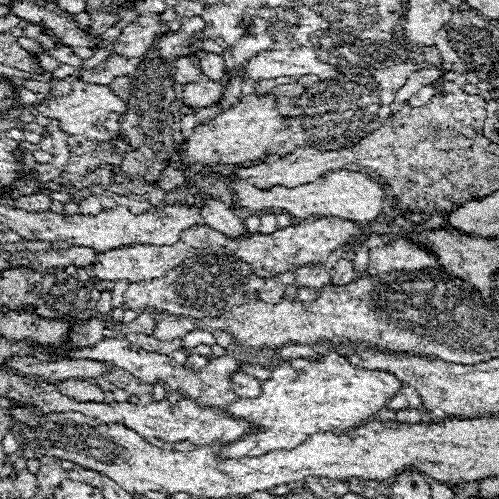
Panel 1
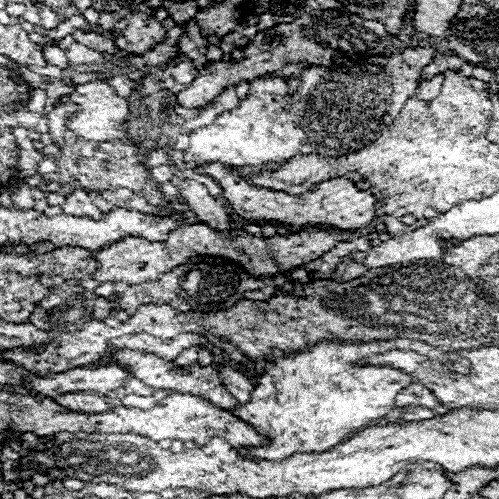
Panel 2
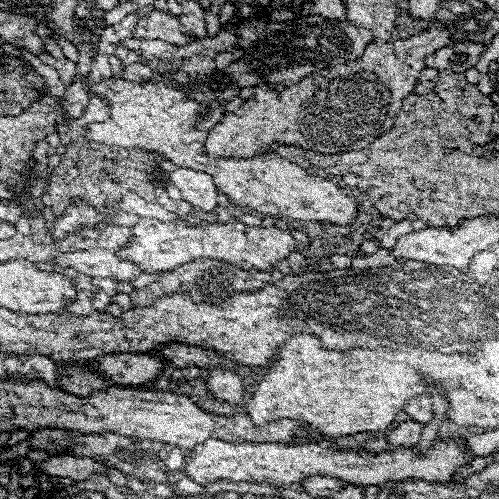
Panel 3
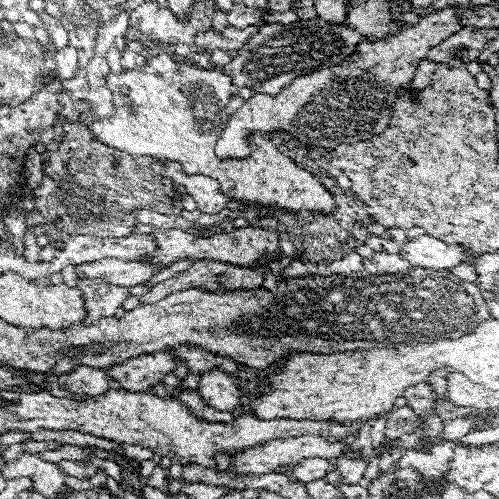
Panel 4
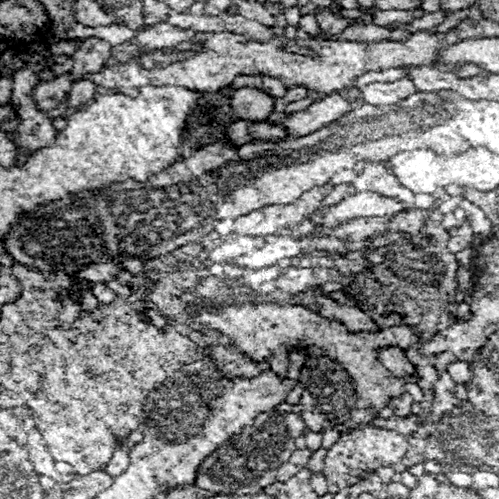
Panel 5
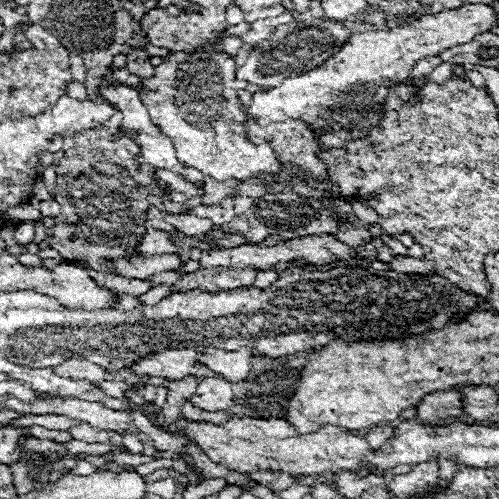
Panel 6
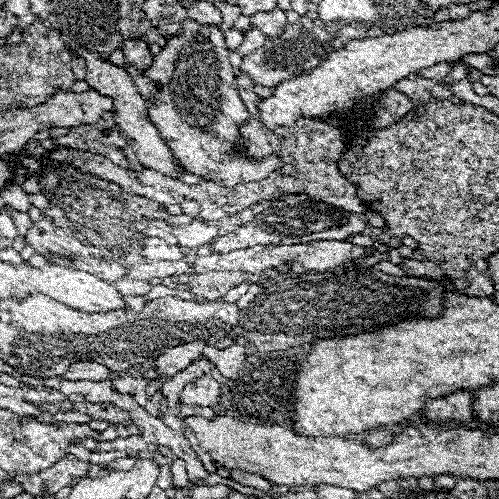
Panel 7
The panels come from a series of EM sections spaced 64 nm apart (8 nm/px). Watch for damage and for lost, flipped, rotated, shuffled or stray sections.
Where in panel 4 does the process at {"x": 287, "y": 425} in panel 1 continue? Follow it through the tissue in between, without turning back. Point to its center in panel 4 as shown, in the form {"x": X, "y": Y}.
{"x": 350, "y": 386}

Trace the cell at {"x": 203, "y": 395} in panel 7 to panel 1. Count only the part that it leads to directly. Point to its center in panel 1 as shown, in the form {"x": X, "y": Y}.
{"x": 248, "y": 387}

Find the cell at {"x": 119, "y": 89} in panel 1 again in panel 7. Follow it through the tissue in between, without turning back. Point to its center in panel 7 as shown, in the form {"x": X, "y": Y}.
{"x": 137, "y": 54}

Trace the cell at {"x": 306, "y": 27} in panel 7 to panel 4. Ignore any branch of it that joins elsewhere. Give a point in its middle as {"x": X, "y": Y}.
{"x": 281, "y": 54}

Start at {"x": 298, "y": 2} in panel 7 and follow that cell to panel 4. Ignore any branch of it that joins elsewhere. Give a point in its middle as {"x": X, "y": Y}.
{"x": 281, "y": 4}

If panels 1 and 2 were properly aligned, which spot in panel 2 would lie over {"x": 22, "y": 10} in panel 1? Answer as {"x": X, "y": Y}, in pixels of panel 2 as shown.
{"x": 33, "y": 5}

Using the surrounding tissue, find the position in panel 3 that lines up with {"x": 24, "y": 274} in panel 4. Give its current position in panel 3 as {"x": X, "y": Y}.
{"x": 26, "y": 259}

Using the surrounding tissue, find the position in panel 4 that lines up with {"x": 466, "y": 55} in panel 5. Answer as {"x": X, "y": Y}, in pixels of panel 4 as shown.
{"x": 0, "y": 398}

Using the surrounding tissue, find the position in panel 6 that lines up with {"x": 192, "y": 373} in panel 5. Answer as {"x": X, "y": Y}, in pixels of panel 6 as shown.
{"x": 333, "y": 142}

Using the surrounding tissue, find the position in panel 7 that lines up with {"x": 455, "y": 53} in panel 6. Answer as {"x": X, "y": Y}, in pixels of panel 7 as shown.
{"x": 462, "y": 62}

